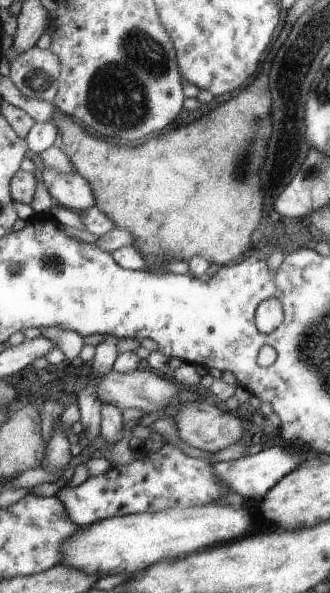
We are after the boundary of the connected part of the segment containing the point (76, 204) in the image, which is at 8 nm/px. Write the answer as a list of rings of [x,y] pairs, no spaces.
[[[43,168],[43,181],[59,204],[73,211],[85,211],[95,204],[92,187],[76,171],[70,174]]]

